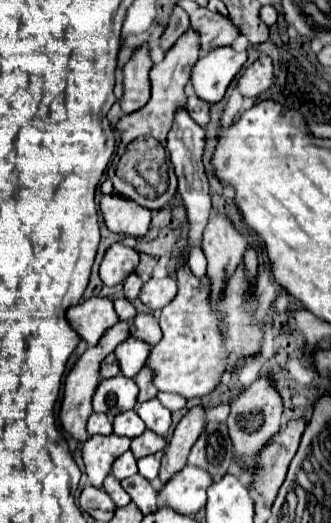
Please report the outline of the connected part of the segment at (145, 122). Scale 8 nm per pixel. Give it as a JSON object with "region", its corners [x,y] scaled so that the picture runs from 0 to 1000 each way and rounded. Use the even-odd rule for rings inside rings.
{"region":[[[571,54],[523,84],[523,92],[505,96],[498,111],[480,122],[462,122],[462,130],[450,138],[450,153],[456,153],[456,187],[450,187],[450,195],[426,210],[372,222],[347,237],[347,249],[366,256],[366,272],[360,272],[366,291],[396,268],[408,268],[426,256],[456,256],[462,264],[474,264],[498,279],[505,252],[517,249],[517,237],[523,237],[523,218],[541,203],[559,203],[559,187],[565,187],[559,184],[559,161],[577,149],[577,134],[583,134],[589,119],[601,115],[601,99],[607,99],[607,88],[601,88],[601,73],[595,73],[595,57]]]}

